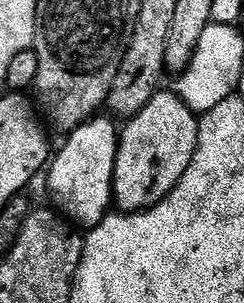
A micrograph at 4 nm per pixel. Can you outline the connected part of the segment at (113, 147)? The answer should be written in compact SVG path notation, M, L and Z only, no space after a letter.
M98 115L90 119L90 121L83 122L79 128L73 130L72 133L68 134L68 136L64 138L65 142L62 143L61 150L59 150L58 153L56 150L56 152L52 154L51 160L47 166L47 174L49 173L49 197L51 200L53 200L53 203L51 203L52 208L56 210L56 212L65 219L65 221L70 222L74 226L80 227L85 231L94 229L95 226L98 225L102 219L104 219L111 209L111 202L113 201L113 172L115 171L115 163L117 162L117 142L119 140L118 126L115 127L112 125L112 123L114 124L114 122L105 115Z

